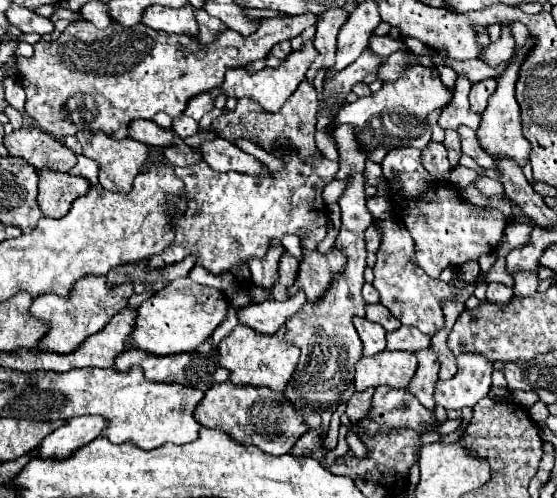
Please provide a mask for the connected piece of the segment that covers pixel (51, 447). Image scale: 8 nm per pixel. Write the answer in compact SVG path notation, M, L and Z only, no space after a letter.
M84 415L72 417L68 423L56 431L52 431L40 445L40 457L56 457L64 459L86 443L94 441L104 429L106 419L100 415Z

